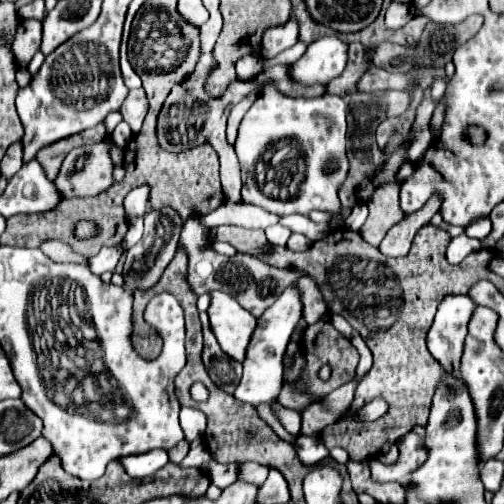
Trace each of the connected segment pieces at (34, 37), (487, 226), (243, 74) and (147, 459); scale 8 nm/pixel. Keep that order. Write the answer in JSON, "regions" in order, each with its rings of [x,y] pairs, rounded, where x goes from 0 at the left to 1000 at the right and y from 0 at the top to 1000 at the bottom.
{"regions":[[[[69,38],[42,42],[26,81],[26,101],[34,121],[46,121],[46,133],[62,125],[65,109],[77,101],[77,89],[81,89],[81,42]]],[[[962,431],[962,435],[950,435],[950,438],[935,442],[935,446],[923,454],[923,462],[927,462],[931,470],[942,470],[942,474],[958,478],[958,474],[970,470],[970,462],[974,462],[974,438],[970,438],[966,431]]],[[[486,109],[466,125],[466,141],[474,145],[474,157],[506,157],[522,141],[522,113],[514,109]]],[[[304,891],[300,899],[280,899],[280,903],[260,903],[260,907],[244,907],[236,911],[236,919],[248,927],[248,935],[260,946],[296,946],[308,935],[315,935],[319,927],[327,927],[335,919],[331,895],[323,891]]]]}

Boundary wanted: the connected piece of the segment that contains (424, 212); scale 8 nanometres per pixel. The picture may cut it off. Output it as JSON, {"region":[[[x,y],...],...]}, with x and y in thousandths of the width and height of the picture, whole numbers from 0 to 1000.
{"region":[[[859,391],[855,399],[847,399],[847,407],[839,407],[839,415],[827,415],[823,423],[804,427],[800,438],[784,442],[784,446],[768,458],[768,466],[764,466],[764,474],[756,478],[752,494],[756,494],[764,506],[772,506],[772,510],[800,510],[800,506],[808,506],[812,494],[815,494],[815,478],[819,478],[823,462],[827,462],[843,442],[855,438],[855,431],[871,419],[871,407],[875,407],[875,403],[871,403],[871,391]]]}

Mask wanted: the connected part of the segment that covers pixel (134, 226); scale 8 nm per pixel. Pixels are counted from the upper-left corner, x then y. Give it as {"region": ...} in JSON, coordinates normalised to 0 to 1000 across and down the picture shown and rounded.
{"region":[[[272,431],[272,435],[260,435],[256,438],[256,458],[252,458],[252,470],[248,470],[248,482],[244,482],[244,494],[252,498],[256,490],[264,490],[284,466],[284,431]]]}

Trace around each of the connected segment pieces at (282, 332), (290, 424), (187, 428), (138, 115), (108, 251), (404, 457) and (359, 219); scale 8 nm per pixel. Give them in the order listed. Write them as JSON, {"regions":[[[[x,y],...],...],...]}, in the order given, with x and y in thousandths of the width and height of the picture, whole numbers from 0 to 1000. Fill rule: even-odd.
{"regions":[[[[581,562],[514,629],[514,645],[502,661],[502,673],[490,692],[490,708],[482,716],[482,748],[462,780],[474,796],[514,804],[514,800],[534,800],[534,796],[550,792],[550,784],[562,768],[562,720],[554,720],[554,716],[562,716],[562,700],[569,692],[577,661],[589,649],[597,629],[601,629],[601,605],[593,597],[593,573],[585,573],[585,562]]],[[[558,808],[554,827],[558,827],[562,847],[565,847],[577,863],[585,863],[585,867],[593,867],[593,863],[597,863],[597,827],[593,827],[585,815]]],[[[359,808],[355,837],[359,851],[367,855],[371,875],[403,867],[403,859],[407,859],[407,823],[403,823],[403,815],[379,812],[379,808]]],[[[260,177],[252,196],[240,208],[240,224],[244,224],[244,236],[256,244],[256,252],[264,256],[264,264],[280,260],[292,216],[296,216],[296,204],[292,204],[288,181],[284,177]]],[[[204,490],[188,510],[177,514],[177,530],[200,546],[208,538],[224,538],[236,522],[236,510],[240,510],[240,494],[236,490]]],[[[808,859],[788,875],[788,883],[792,883],[792,911],[780,923],[760,923],[752,911],[736,911],[732,927],[736,946],[744,954],[800,958],[815,946],[823,931],[831,931],[831,923],[839,923],[839,915],[847,915],[847,883],[839,867],[831,867],[827,859]]],[[[708,403],[708,407],[696,415],[692,431],[685,435],[685,450],[700,454],[700,458],[712,458],[716,446],[724,442],[724,435],[728,435],[728,407],[724,407],[724,403]]]]}

